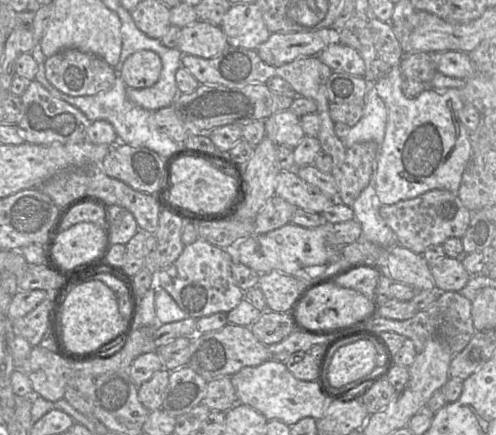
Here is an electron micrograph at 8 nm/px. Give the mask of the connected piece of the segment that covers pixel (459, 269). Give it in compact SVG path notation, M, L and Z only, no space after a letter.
M445 256L430 265L430 270L438 292L459 292L471 277L459 258Z

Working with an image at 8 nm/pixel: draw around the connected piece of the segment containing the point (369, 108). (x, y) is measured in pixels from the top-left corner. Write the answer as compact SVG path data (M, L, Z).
M370 84L364 95L363 115L357 124L350 128L348 134L341 138L346 147L355 143L374 141L380 146L384 140L388 111L378 95L375 84Z

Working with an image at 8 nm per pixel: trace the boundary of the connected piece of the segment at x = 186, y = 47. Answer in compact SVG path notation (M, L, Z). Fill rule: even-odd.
M197 20L181 28L177 48L182 54L210 59L222 53L228 45L219 25Z

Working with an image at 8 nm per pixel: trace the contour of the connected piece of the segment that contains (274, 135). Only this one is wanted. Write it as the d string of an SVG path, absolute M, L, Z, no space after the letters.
M290 110L277 112L264 121L265 136L276 145L296 147L305 136L300 117Z

